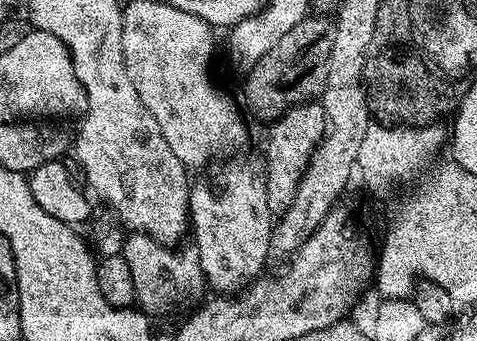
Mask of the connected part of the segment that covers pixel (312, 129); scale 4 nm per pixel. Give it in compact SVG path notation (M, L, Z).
M319 101L300 103L291 107L284 115L279 115L268 131L268 148L264 151L262 174L266 185L266 201L274 213L290 209L294 193L304 176L316 147L322 141L326 129L325 113Z

